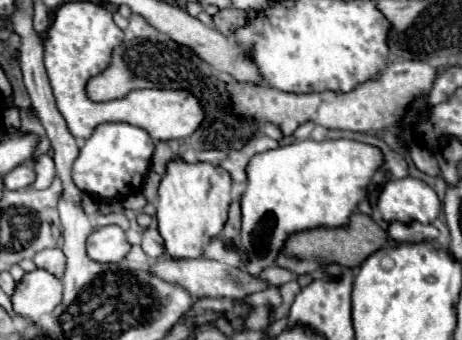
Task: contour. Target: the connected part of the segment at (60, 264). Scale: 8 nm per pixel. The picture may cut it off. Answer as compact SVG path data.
M45 248L45 250L37 252L33 262L37 268L45 268L49 272L55 272L57 276L61 276L65 270L65 256L63 256L61 248Z

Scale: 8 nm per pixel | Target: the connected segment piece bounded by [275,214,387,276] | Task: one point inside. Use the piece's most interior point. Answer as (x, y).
(308, 250)

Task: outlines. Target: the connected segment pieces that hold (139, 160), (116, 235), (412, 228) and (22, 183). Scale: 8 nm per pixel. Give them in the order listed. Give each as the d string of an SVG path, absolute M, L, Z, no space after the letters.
M99 124L73 162L73 182L79 190L99 200L123 200L141 190L145 172L149 170L153 148L155 144L143 128L131 124Z
M103 226L89 234L87 238L87 254L91 260L101 264L113 264L127 256L129 242L125 232L119 226Z
M391 222L387 228L387 236L395 242L421 242L421 240L435 240L439 230L431 224L417 224L417 222Z
M21 164L17 168L13 168L13 172L9 172L5 176L5 188L7 190L21 190L21 188L27 188L35 182L35 170Z

